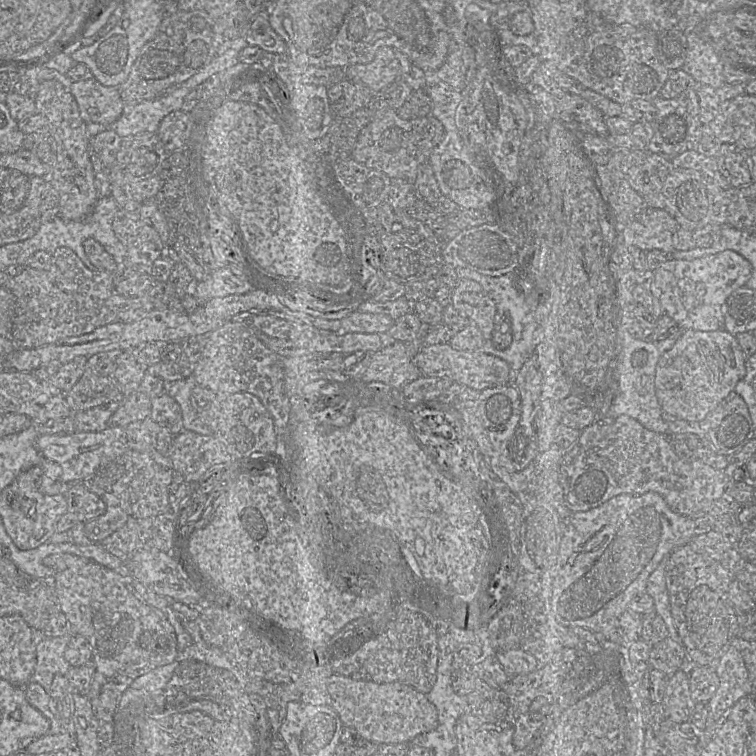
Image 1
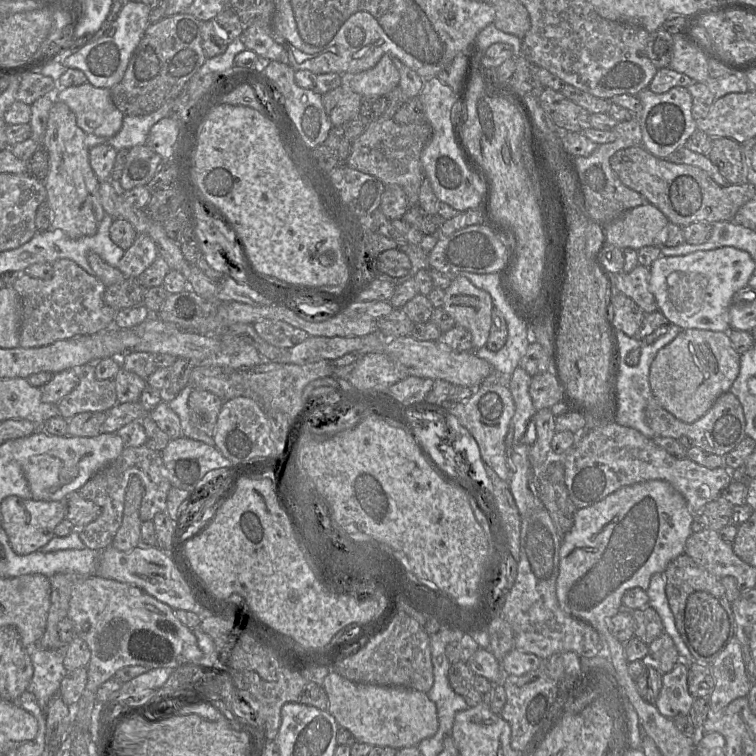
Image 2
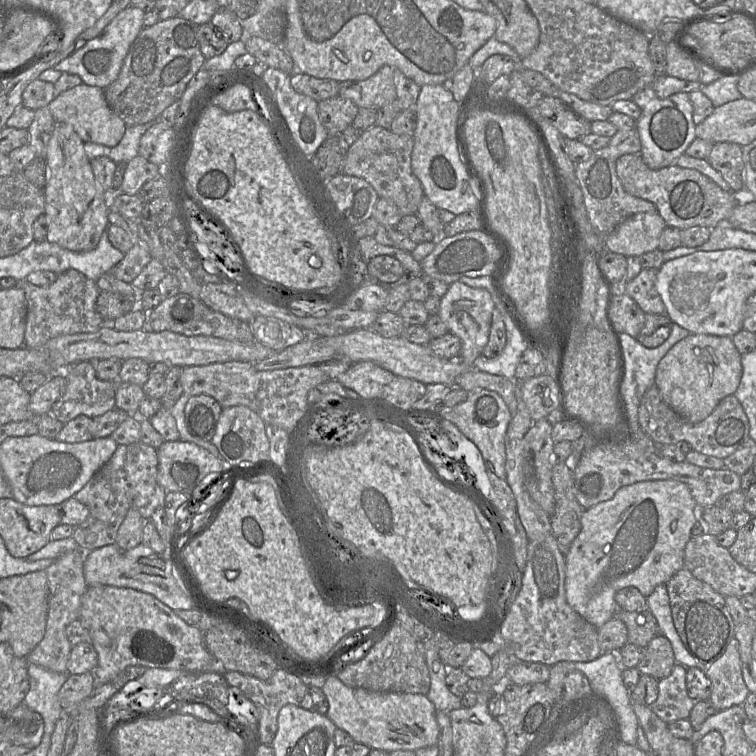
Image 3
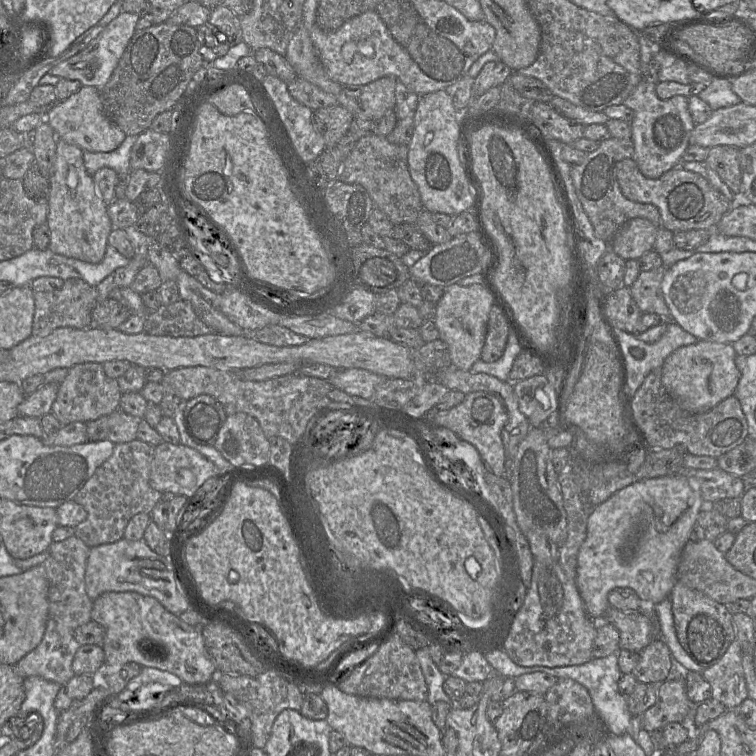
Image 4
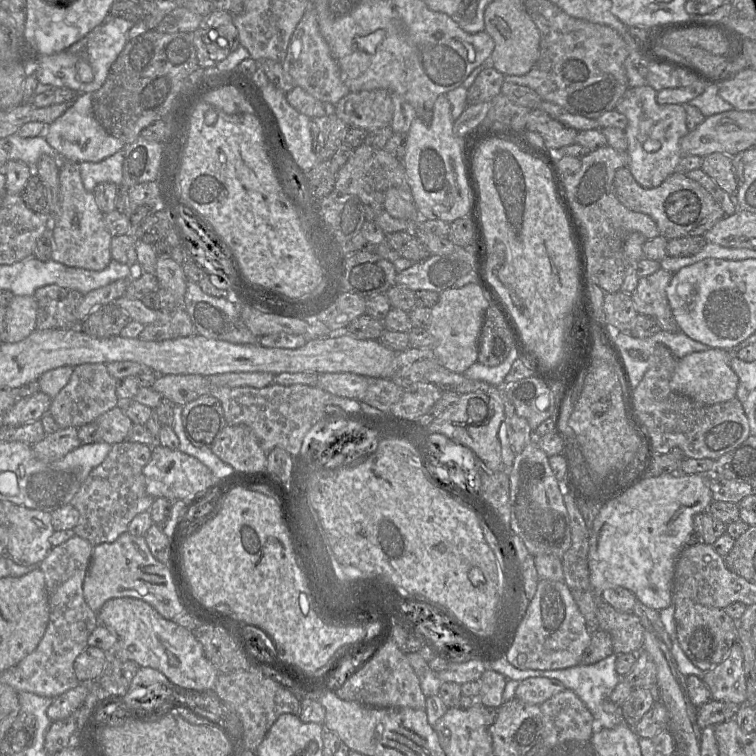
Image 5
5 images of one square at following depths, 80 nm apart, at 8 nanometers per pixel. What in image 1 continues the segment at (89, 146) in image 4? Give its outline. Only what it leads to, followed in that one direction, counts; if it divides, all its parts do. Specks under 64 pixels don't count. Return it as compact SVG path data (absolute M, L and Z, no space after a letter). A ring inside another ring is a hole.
M94 77L78 82L67 81L67 87L85 123L110 126L121 116L124 103L118 87L104 86Z

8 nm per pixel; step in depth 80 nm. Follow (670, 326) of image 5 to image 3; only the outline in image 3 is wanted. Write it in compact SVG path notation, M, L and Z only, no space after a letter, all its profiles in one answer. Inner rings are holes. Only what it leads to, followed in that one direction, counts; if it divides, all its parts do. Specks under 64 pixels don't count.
M643 268L630 281L624 281L621 289L640 306L646 314L665 314L665 305L656 290L658 269Z

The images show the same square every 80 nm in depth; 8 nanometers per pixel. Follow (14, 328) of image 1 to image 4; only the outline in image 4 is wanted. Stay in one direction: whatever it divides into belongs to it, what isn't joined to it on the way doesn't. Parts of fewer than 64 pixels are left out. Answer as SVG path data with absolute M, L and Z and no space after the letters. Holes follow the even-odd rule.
M80 278L64 281L62 287L51 292L34 291L35 312L31 336L44 337L62 327L91 327L91 312L97 302L96 287Z

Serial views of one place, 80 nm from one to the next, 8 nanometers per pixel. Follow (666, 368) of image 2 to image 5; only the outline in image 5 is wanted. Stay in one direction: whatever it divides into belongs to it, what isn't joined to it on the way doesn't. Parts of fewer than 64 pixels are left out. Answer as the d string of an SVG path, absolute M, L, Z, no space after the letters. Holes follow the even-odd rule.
M715 348L688 354L678 360L670 387L701 404L713 405L731 400L736 397L739 379L730 367L730 359L731 352Z

